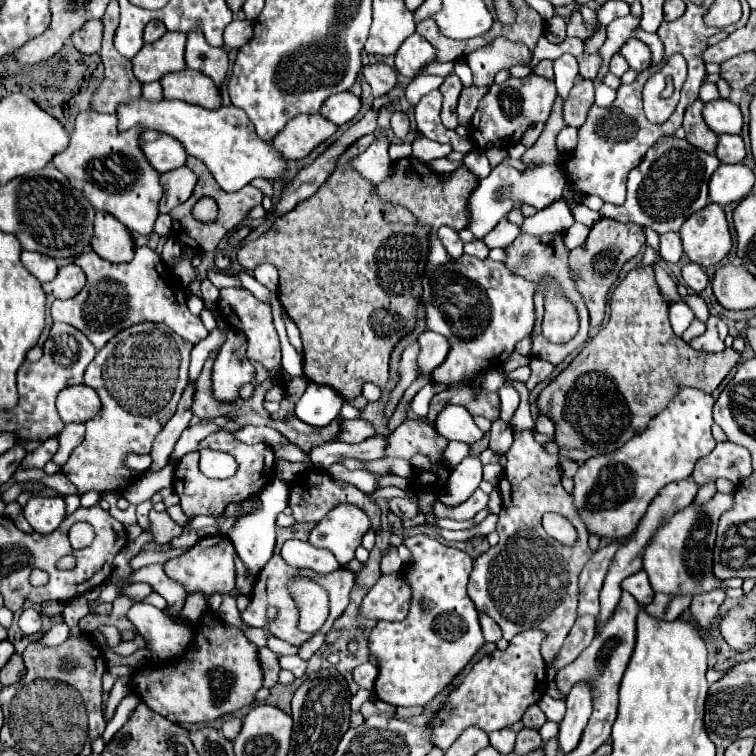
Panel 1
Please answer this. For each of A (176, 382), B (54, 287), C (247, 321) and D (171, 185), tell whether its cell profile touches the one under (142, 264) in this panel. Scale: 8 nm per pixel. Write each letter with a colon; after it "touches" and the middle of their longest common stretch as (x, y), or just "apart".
A: touches (149, 321)
B: touches (83, 286)
C: apart
D: apart

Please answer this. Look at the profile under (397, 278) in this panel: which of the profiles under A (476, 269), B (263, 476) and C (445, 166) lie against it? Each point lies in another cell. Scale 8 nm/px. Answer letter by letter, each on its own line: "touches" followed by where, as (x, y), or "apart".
A: touches (425, 266)
B: apart
C: touches (432, 169)

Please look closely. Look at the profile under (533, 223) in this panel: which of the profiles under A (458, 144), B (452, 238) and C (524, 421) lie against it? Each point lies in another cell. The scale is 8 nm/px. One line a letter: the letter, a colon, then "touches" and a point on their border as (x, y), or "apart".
A: apart
B: apart
C: apart

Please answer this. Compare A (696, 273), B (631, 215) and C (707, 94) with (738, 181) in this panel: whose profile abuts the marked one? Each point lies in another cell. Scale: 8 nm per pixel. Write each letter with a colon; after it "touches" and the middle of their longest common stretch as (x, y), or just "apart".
A: apart
B: touches (709, 182)
C: apart

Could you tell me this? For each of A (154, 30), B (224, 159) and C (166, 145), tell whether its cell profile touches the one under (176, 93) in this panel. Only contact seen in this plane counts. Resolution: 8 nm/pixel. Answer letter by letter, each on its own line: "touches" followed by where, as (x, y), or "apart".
A: apart
B: touches (192, 103)
C: apart

